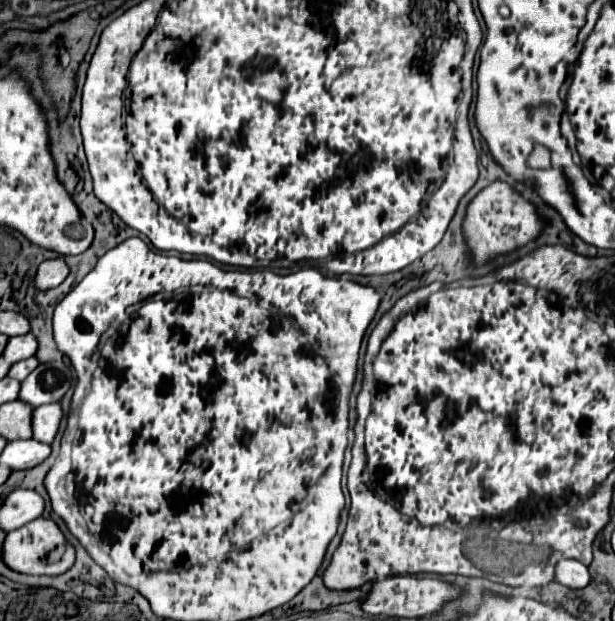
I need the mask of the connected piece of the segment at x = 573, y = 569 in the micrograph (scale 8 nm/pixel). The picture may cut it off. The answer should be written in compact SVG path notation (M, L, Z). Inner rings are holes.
M560 560L554 568L554 578L568 588L582 588L590 582L588 568L578 560Z

